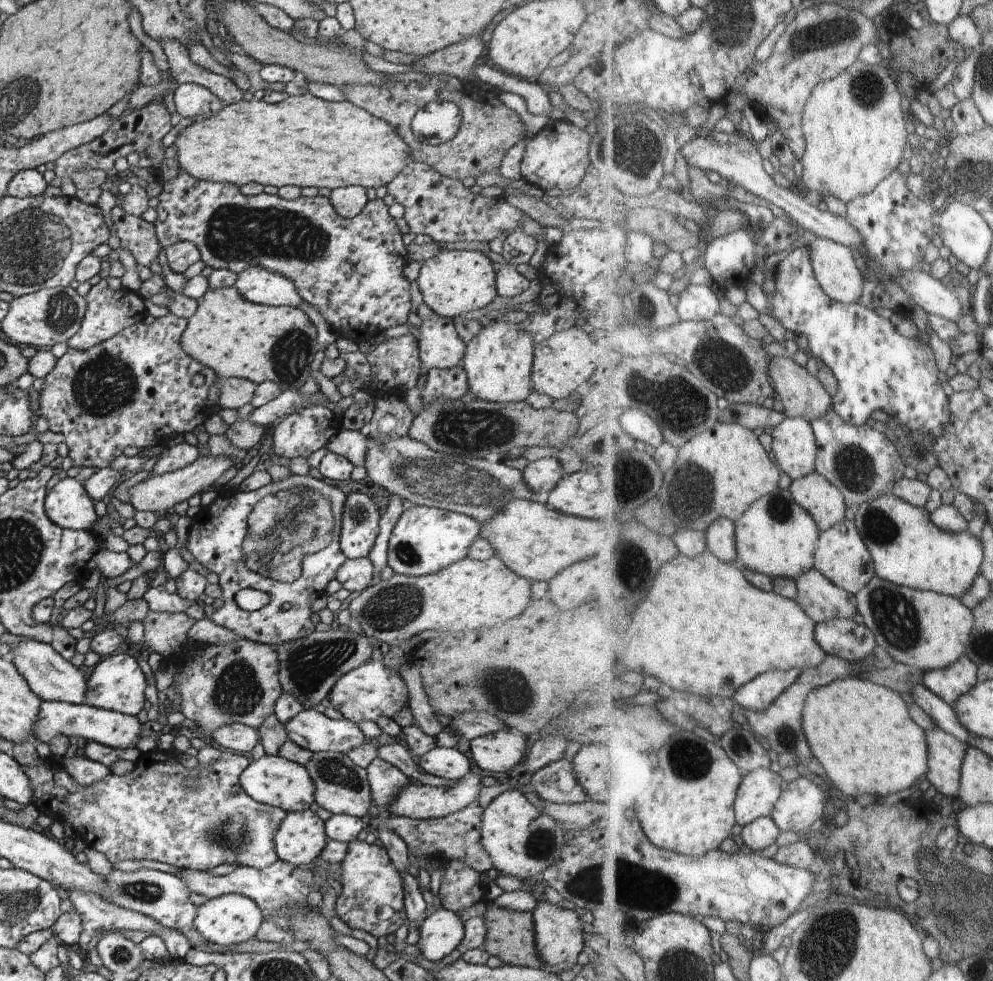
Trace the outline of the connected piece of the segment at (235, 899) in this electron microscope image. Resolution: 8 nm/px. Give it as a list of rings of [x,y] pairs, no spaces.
[[[232,893],[208,899],[199,906],[192,926],[198,929],[199,934],[210,944],[228,947],[254,938],[262,921],[262,911],[251,898]]]

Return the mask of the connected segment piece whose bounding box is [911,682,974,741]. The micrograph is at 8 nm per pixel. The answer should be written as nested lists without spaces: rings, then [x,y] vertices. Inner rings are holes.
[[[925,682],[917,684],[911,695],[918,704],[921,704],[935,718],[937,724],[942,728],[966,741],[974,735],[961,723],[956,707],[937,692],[934,692]]]

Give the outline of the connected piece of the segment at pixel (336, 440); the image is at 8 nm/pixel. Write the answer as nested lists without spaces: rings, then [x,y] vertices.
[[[340,430],[328,439],[324,448],[330,453],[345,456],[356,467],[366,462],[367,442],[366,431]]]

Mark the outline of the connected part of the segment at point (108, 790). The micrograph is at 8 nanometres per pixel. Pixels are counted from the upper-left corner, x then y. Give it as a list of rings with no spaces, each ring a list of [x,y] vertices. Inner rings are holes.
[[[155,748],[142,752],[135,762],[135,769],[125,776],[108,773],[102,780],[88,786],[74,782],[56,758],[43,760],[44,764],[40,766],[22,766],[33,790],[30,803],[41,814],[61,824],[67,823],[88,847],[101,852],[111,863],[122,860],[158,860],[170,864],[174,871],[208,871],[220,864],[232,862],[237,862],[239,866],[263,869],[279,859],[275,851],[274,835],[287,812],[282,808],[259,803],[246,794],[240,782],[240,775],[250,764],[246,756],[223,752],[212,767],[187,769],[174,752]],[[188,779],[199,779],[199,787],[189,789]]]

